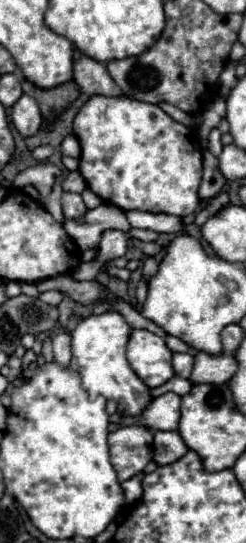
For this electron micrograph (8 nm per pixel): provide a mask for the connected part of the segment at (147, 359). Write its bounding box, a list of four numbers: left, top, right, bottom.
[126,330,174,388]

